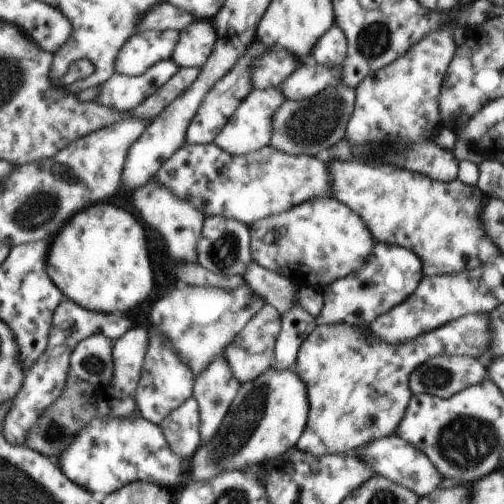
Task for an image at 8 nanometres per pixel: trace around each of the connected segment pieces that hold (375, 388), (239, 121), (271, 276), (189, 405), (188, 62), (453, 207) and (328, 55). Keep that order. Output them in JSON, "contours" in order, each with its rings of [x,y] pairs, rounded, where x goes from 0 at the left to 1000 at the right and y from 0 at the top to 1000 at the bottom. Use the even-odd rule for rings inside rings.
{"contours":[[[[935,621],[893,641],[881,643],[847,663],[800,683],[770,685],[736,667],[718,645],[702,649],[687,641],[631,645],[599,679],[583,730],[605,760],[613,788],[613,829],[605,853],[585,883],[627,907],[643,903],[687,903],[722,887],[742,873],[752,873],[788,855],[790,841],[806,819],[813,790],[819,786],[812,770],[813,746],[825,730],[869,706],[911,704],[948,714],[966,728],[966,692],[974,683],[970,651],[972,621]]],[[[552,173],[522,179],[502,177],[464,218],[464,228],[425,274],[423,286],[456,308],[488,308],[534,290],[542,266],[538,244],[544,226],[563,202],[563,190],[556,185]]],[[[498,520],[480,546],[490,571],[530,603],[544,607],[554,623],[569,619],[591,595],[593,567],[571,552]]],[[[373,790],[315,845],[337,889],[365,913],[381,909],[399,885],[397,813],[393,798]]],[[[387,40],[355,63],[355,79],[339,109],[349,133],[397,137],[423,107],[429,67],[417,42]]],[[[647,315],[653,343],[657,389],[690,409],[716,431],[744,478],[786,484],[817,496],[837,520],[839,546],[881,546],[944,534],[994,504],[978,478],[962,464],[954,444],[954,393],[960,385],[946,369],[919,365],[909,353],[895,361],[855,357],[849,349],[766,327],[720,323],[714,319],[675,319]]],[[[665,48],[627,83],[617,123],[653,135],[675,133],[688,115],[688,77]]]]}

